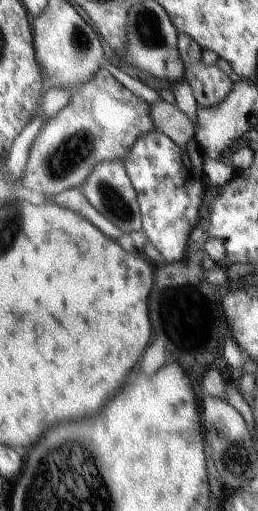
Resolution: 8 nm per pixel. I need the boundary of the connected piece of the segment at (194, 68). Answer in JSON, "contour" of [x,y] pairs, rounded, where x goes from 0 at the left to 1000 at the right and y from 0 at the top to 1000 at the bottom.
{"contour":[[[783,115],[752,123],[709,121],[713,160],[744,170],[764,205],[814,213],[876,198],[907,160],[845,127],[802,129]]]}

